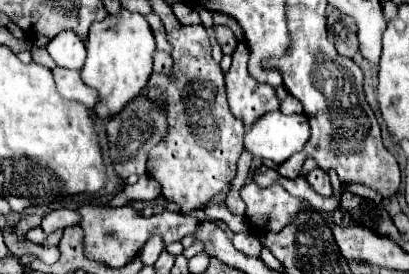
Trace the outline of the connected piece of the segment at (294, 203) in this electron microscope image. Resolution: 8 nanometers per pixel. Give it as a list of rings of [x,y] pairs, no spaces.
[[[249,182],[241,188],[241,198],[247,204],[247,220],[251,226],[255,226],[257,220],[265,222],[267,230],[279,232],[287,222],[291,222],[301,208],[311,208],[309,202],[297,200],[287,190],[283,190],[279,184],[261,188],[255,182]]]

